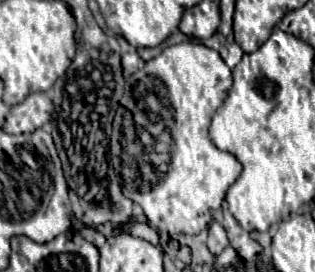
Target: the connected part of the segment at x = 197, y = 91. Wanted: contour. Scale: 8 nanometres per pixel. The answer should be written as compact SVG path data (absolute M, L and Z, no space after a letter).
M184 41L166 47L158 57L146 61L128 83L134 101L172 103L172 115L168 117L170 121L164 133L152 137L154 141L150 141L144 151L122 149L122 191L142 207L150 225L158 231L166 231L168 235L200 233L208 227L228 187L242 171L238 159L220 151L208 137L212 113L222 105L232 87L230 67L222 61L218 51L202 43Z

